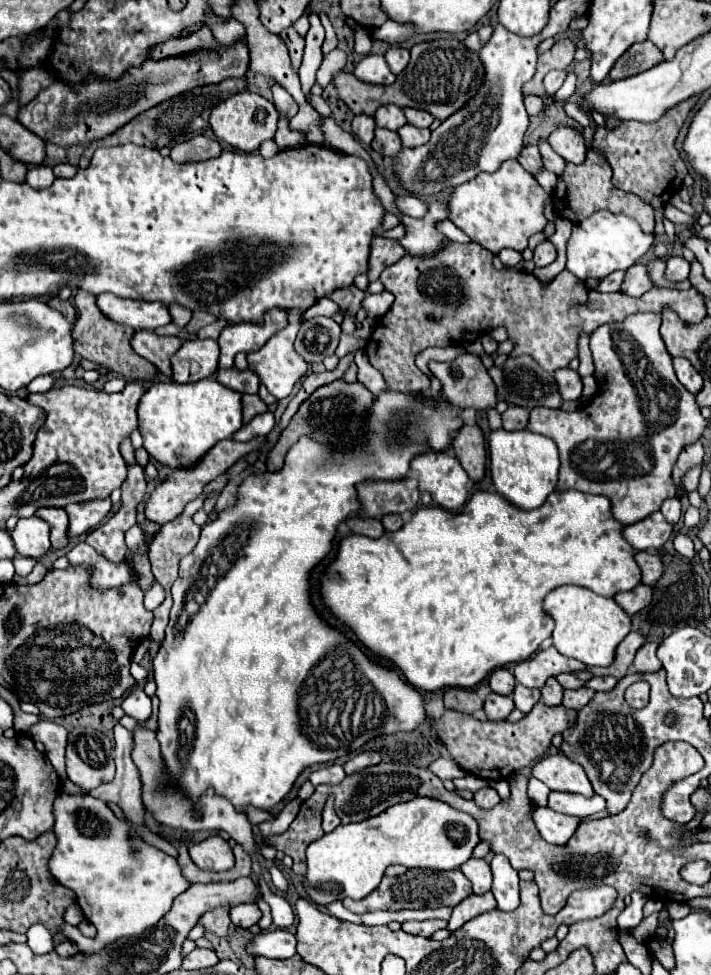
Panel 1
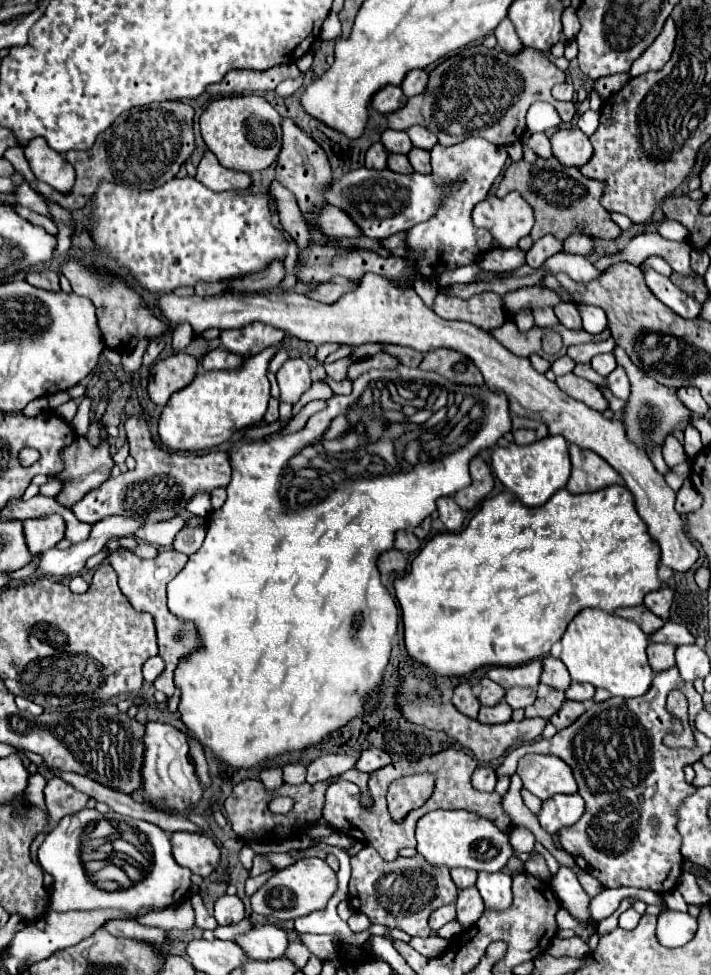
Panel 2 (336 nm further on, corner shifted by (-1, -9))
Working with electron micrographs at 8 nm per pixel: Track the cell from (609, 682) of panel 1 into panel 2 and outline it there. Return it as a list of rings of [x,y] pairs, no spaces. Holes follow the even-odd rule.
[[[573,682],[565,690],[567,700],[577,700],[577,702],[587,702],[587,700],[593,698],[593,694],[595,694],[595,688],[591,688],[591,684],[577,684],[577,682]]]

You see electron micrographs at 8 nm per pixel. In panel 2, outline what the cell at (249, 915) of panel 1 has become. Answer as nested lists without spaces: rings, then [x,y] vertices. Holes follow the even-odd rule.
[[[221,896],[215,902],[215,920],[219,924],[235,924],[245,918],[245,908],[239,896]]]

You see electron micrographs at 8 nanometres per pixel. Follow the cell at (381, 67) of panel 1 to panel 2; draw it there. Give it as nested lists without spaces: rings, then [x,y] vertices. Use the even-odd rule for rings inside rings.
[[[387,86],[373,98],[373,108],[381,114],[391,114],[407,104],[407,96],[401,92],[399,86]]]

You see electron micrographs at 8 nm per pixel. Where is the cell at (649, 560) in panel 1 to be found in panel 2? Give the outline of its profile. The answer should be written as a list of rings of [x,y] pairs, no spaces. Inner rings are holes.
[[[661,588],[661,590],[655,590],[655,592],[649,592],[645,596],[645,606],[655,612],[659,618],[667,620],[669,618],[669,608],[671,608],[671,602],[673,602],[673,590],[671,588]]]

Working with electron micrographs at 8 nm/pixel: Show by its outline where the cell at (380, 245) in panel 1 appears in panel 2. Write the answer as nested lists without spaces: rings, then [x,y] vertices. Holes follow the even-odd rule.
[[[331,280],[331,282],[319,284],[319,286],[317,286],[315,290],[311,290],[307,296],[309,296],[311,300],[323,302],[323,304],[333,304],[333,302],[337,302],[343,294],[347,294],[347,292],[351,292],[351,290],[355,290],[355,288],[357,288],[357,284],[351,284],[351,282],[347,282],[347,280],[343,280],[343,282]]]

